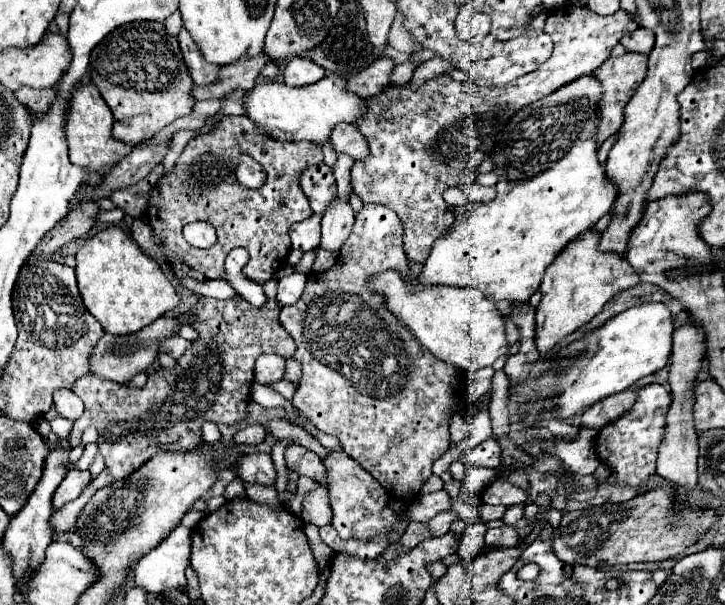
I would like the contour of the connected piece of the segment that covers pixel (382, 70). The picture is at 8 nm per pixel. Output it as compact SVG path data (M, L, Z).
M387 57L385 59L377 59L365 71L347 77L345 79L345 89L355 93L361 99L369 99L369 97L381 93L389 85L391 69L393 69L393 61L391 59L387 59Z

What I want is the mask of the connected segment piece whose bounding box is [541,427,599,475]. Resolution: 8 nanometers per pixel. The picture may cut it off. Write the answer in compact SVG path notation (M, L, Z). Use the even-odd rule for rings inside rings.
M581 427L581 433L575 441L555 441L555 443L543 443L543 451L553 453L561 459L561 465L569 469L571 473L589 475L597 469L599 461L593 453L593 433L595 429Z

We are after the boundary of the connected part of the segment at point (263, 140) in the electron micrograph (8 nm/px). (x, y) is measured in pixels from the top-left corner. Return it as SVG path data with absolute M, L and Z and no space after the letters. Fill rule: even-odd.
M245 115L225 116L211 133L191 139L171 175L159 179L151 189L149 207L145 213L155 235L165 245L165 255L175 275L193 277L197 281L219 279L223 277L223 261L229 251L235 247L245 247L251 257L243 267L243 273L257 283L271 279L287 263L287 255L291 251L289 227L313 215L305 193L297 185L297 177L301 169L321 161L323 153L315 143L273 141ZM241 149L251 153L251 157L255 157L267 173L265 185L257 191L237 185L235 167ZM191 221L209 221L217 231L217 243L209 249L189 247L181 229Z

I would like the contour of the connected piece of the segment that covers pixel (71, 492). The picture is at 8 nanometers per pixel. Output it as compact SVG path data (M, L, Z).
M71 469L65 479L61 481L61 485L57 487L55 495L53 495L53 509L61 509L65 503L77 499L81 495L81 491L87 487L87 483L91 481L91 473L89 471L79 471L79 469Z

